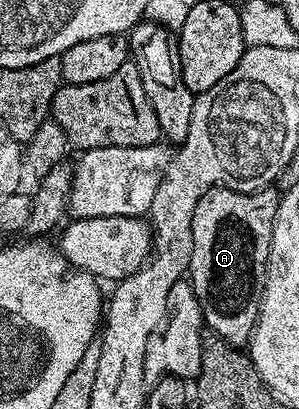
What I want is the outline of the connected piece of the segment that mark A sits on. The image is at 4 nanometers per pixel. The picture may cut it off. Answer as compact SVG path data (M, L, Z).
M214 186L207 190L193 212L193 256L189 281L203 309L206 329L212 330L231 346L246 347L259 318L259 299L263 293L263 276L267 272L267 257L273 236L273 220L281 194L278 189L268 188L253 192L237 192L228 186Z

